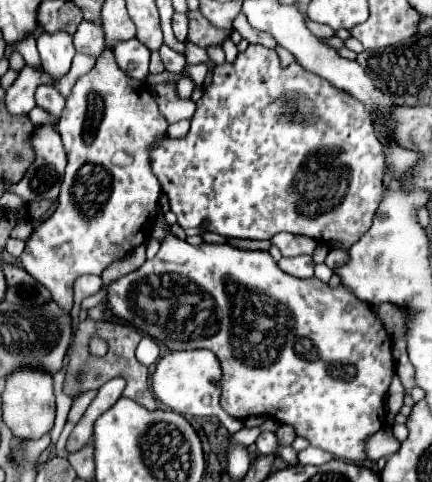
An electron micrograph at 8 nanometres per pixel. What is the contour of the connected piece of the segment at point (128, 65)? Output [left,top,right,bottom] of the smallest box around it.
[114,37,150,81]

